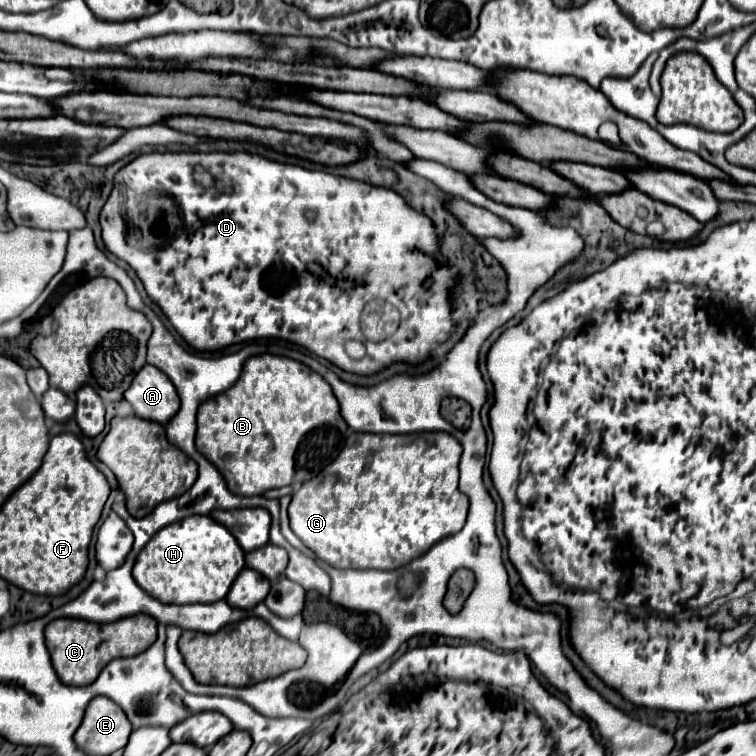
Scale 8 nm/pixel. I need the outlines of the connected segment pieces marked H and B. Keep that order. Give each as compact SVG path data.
M191 515L185 517L183 521L177 521L161 531L157 531L157 535L147 543L147 547L137 555L137 561L133 565L133 579L137 581L137 585L147 591L151 597L159 599L161 603L215 603L217 599L225 599L231 583L235 581L237 573L245 567L245 559L243 559L243 551L237 543L237 539L233 539L233 535L229 535L229 531L225 527L221 527L217 521L213 521L207 515Z
M271 353L249 357L245 361L245 367L243 367L241 377L237 379L237 383L233 387L229 387L227 391L223 391L221 395L215 395L209 401L201 403L201 407L197 411L197 437L195 437L195 445L223 473L229 491L233 491L235 495L261 495L267 489L277 489L277 487L291 485L299 467L309 469L309 479L315 477L321 469L325 469L339 455L341 447L345 445L345 437L347 437L347 423L343 421L343 417L339 413L339 403L337 403L337 399L335 399L329 383L319 373L315 373L313 369L309 369L305 363L289 359L289 357L281 357L281 355L271 355Z

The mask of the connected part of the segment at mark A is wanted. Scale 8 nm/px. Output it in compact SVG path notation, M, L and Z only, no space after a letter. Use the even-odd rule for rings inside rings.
M145 365L125 391L125 399L141 419L165 425L179 411L179 395L175 385L153 365Z

